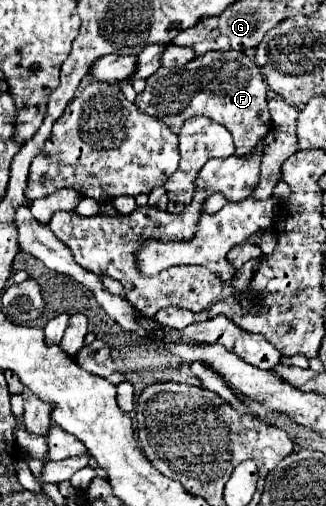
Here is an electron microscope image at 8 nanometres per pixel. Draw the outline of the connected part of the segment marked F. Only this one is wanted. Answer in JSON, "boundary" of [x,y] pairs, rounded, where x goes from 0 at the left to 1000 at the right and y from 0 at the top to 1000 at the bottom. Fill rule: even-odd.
{"boundary":[[[638,101],[546,136],[491,132],[448,156],[448,176],[417,192],[417,211],[466,231],[503,235],[546,267],[571,231],[632,227],[681,243],[718,271],[724,306],[779,302],[785,287],[834,255],[816,215],[816,164],[785,125],[736,101]]]}

